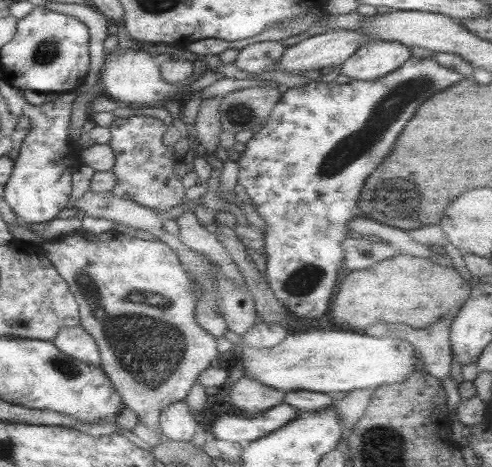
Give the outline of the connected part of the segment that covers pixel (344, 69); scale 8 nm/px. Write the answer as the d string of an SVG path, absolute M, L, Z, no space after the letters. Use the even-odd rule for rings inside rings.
M370 41L364 43L362 47L358 47L358 50L339 66L340 74L350 76L353 80L376 80L400 68L402 64L412 58L411 56L411 48L406 45L392 41Z

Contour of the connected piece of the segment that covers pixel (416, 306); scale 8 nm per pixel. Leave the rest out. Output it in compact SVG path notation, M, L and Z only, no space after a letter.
M400 253L372 264L366 270L348 271L331 299L332 308L329 310L332 320L357 332L376 323L407 324L419 329L438 322L439 318L455 317L473 291L475 287L455 268Z

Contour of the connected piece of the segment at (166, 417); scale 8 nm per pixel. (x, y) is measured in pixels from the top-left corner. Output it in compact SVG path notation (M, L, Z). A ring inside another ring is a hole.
M184 400L173 402L160 415L161 432L176 442L191 442L200 425Z

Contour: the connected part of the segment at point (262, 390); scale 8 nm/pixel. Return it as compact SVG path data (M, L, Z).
M248 375L242 376L226 394L230 403L242 414L250 416L268 411L285 399L282 391L259 383Z

